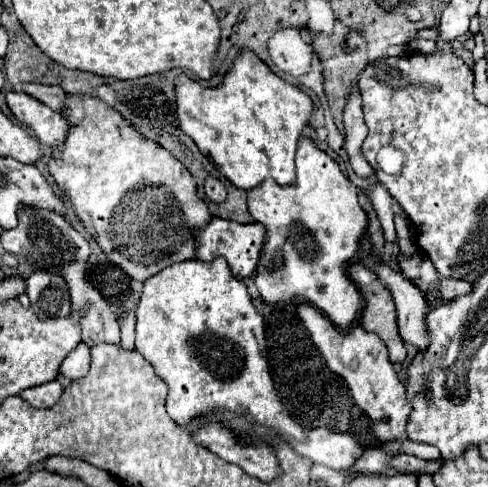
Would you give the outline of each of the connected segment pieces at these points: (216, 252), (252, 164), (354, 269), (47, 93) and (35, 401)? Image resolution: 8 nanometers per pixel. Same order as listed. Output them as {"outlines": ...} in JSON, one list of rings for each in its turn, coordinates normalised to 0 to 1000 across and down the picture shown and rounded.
{"outlines":[[[[436,444],[420,468],[400,472],[400,530],[432,538],[449,526],[461,526],[469,550],[482,567],[514,567],[523,559],[523,542],[531,534],[531,509],[539,505],[539,464],[535,460],[490,460],[477,452],[457,452]]],[[[498,103],[482,136],[461,152],[461,164],[445,181],[416,181],[412,172],[367,156],[359,164],[363,185],[363,238],[371,267],[395,283],[412,316],[420,316],[449,353],[490,390],[527,386],[543,366],[559,366],[576,382],[605,378],[605,312],[621,279],[621,263],[633,255],[641,209],[609,177],[580,168],[555,140],[535,127],[518,107]]],[[[740,538],[715,550],[715,567],[752,620],[744,632],[740,669],[752,682],[768,682],[793,706],[805,747],[826,743],[834,735],[834,719],[814,682],[814,641],[797,591],[773,571],[760,550],[748,550]]],[[[59,168],[59,172],[47,172],[43,181],[51,193],[68,197],[72,205],[84,205],[92,218],[100,218],[109,226],[125,226],[125,218],[129,218],[133,189],[125,177],[96,177],[96,172]]],[[[105,780],[88,793],[68,793],[68,797],[55,797],[43,805],[43,813],[64,830],[64,834],[76,834],[76,838],[105,838],[129,809],[129,793],[117,784],[117,780]]]]}

